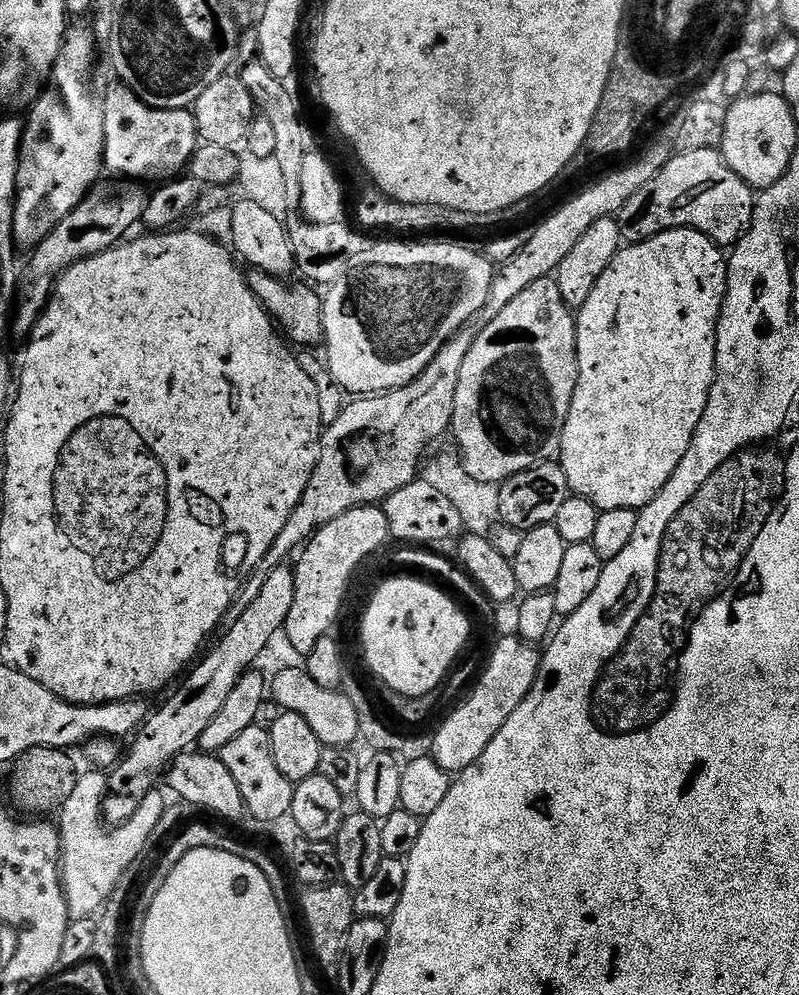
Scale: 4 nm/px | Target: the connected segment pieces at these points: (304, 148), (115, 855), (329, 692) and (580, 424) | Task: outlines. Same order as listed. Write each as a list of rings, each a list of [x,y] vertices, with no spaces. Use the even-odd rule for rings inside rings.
[[[245,33],[241,37],[237,55],[240,59],[240,67],[242,66],[241,70],[238,70],[240,81],[250,90],[253,103],[259,111],[262,110],[261,115],[270,122],[277,135],[277,149],[273,157],[278,160],[279,164],[282,164],[286,178],[291,183],[299,183],[303,163],[313,144],[310,130],[298,114],[296,100],[287,89],[288,86],[278,78],[274,78],[274,74],[270,72],[260,58],[259,39],[255,33]]]
[[[100,770],[83,771],[72,795],[67,799],[64,808],[58,812],[58,827],[60,829],[60,863],[61,879],[64,882],[64,897],[68,903],[68,915],[71,921],[93,918],[107,905],[113,896],[117,895],[124,875],[132,868],[132,863],[144,852],[144,847],[152,840],[156,827],[164,820],[164,803],[166,796],[159,791],[156,796],[148,794],[137,812],[125,824],[109,827],[105,823],[103,802],[108,792],[107,775]]]
[[[303,667],[286,670],[273,677],[270,696],[281,704],[279,707],[283,711],[302,714],[310,722],[325,748],[352,748],[356,744],[355,740],[361,739],[359,712],[351,698],[343,690],[318,686]]]
[[[675,228],[649,240],[644,240],[640,244],[628,244],[621,247],[614,262],[610,262],[606,274],[602,274],[602,278],[598,278],[598,286],[594,286],[590,298],[586,298],[584,307],[575,313],[578,382],[570,406],[570,414],[566,418],[558,457],[558,463],[564,469],[568,479],[569,489],[575,495],[594,502],[594,506],[601,512],[630,510],[631,508],[643,510],[663,490],[666,482],[670,482],[674,470],[678,470],[682,458],[686,458],[686,454],[690,450],[692,440],[704,417],[712,388],[716,385],[716,331],[719,328],[720,315],[727,293],[728,262],[725,249],[698,230]]]

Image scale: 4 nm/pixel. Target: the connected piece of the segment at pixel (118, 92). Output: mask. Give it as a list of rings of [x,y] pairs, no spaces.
[[[117,82],[109,92],[105,91],[103,98],[106,118],[104,162],[109,169],[112,167],[116,174],[136,182],[164,182],[179,177],[191,165],[192,156],[201,143],[196,117],[191,111],[152,108],[138,99],[136,93],[123,82]]]

